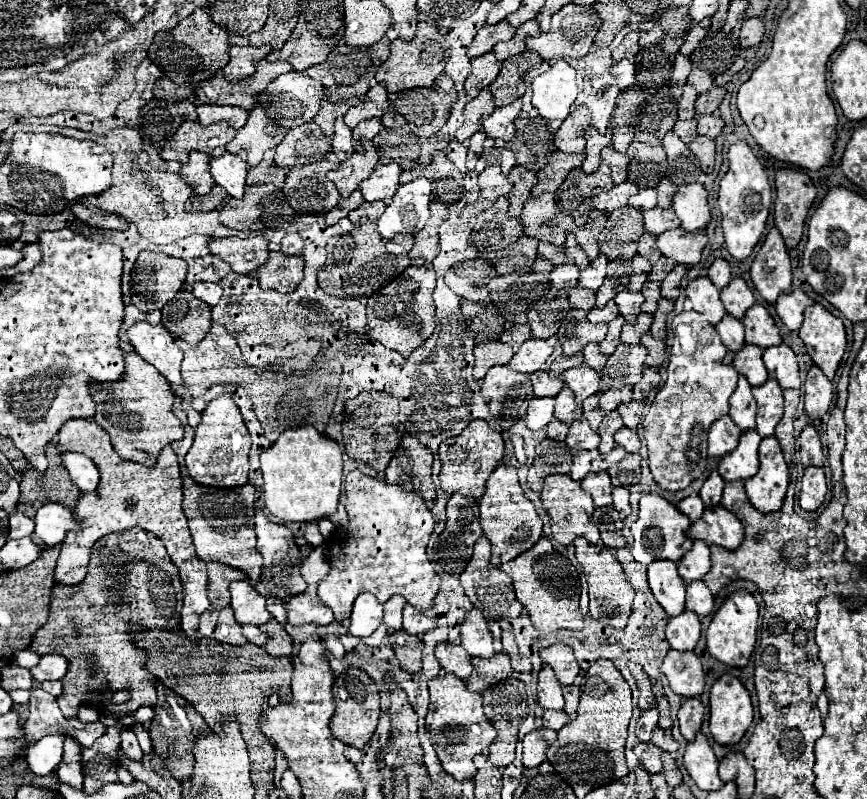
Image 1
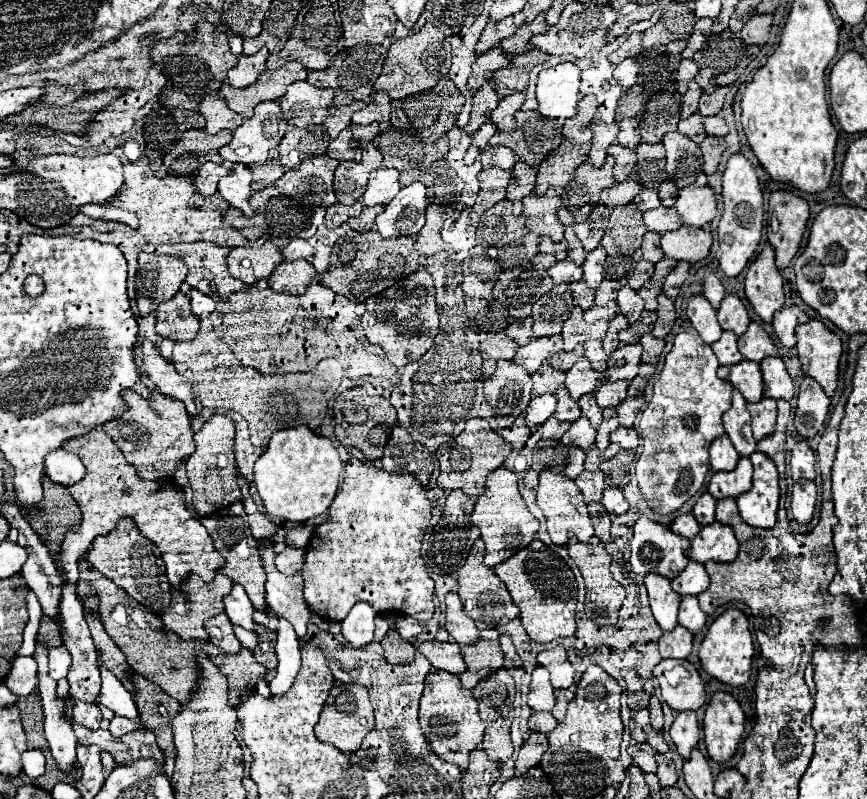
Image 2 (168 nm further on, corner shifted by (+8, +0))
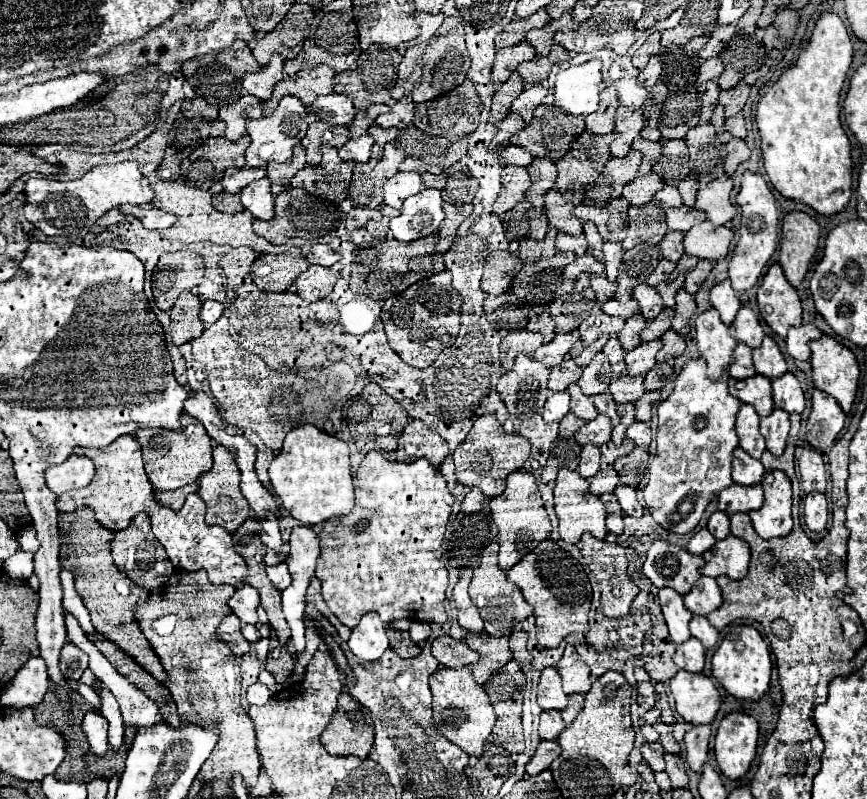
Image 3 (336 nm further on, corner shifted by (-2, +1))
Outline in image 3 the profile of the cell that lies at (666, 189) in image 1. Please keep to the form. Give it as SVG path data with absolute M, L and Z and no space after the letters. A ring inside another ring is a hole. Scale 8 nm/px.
M685 178L683 182L679 182L677 188L679 188L681 196L683 196L683 204L693 206L693 204L695 204L695 194L697 194L697 190L699 190L699 182L695 182L695 180L691 180L691 178Z

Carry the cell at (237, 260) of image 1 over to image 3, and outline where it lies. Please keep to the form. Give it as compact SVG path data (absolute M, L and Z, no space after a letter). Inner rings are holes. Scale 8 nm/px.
M291 248L283 254L261 254L251 264L251 278L261 290L283 292L287 290L295 276L307 268L307 260L301 256L299 248Z

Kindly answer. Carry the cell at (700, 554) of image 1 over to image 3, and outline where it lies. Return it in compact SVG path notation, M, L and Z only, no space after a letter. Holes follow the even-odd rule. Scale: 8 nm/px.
M701 576L697 580L697 584L683 596L683 600L685 600L685 606L693 614L703 614L703 616L707 616L711 610L719 608L719 604L723 602L721 590L719 590L715 578L709 578L709 576Z

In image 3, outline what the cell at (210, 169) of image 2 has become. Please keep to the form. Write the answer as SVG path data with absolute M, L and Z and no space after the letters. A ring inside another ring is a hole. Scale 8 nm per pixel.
M227 168L223 174L223 190L225 192L239 192L247 182L259 180L265 176L265 168Z

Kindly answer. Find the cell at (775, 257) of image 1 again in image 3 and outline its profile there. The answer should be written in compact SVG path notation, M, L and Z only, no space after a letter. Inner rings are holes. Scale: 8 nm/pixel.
M777 262L769 266L757 288L757 304L763 320L779 338L787 336L789 326L801 324L801 300Z

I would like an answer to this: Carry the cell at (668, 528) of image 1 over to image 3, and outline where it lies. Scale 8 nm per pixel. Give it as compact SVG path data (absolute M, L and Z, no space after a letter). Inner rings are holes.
M655 538L643 562L643 574L657 588L669 586L679 594L685 594L701 576L701 566L701 556L689 554L685 548L669 544L663 538Z

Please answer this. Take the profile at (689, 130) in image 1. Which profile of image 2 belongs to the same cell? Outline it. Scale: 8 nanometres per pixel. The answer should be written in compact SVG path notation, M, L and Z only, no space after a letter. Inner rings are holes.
M693 113L689 119L685 119L685 121L681 121L679 123L679 131L681 133L685 133L685 135L689 135L693 141L703 141L705 137L707 137L707 133L705 133L705 127L703 127L703 115L699 115L699 113Z

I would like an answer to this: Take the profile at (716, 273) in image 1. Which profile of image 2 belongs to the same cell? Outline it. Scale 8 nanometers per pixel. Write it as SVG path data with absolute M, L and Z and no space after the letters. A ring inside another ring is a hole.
M711 273L711 275L705 279L703 287L705 287L705 291L703 291L703 293L705 293L707 301L713 305L713 309L719 309L719 305L721 305L721 301L723 301L723 297L725 297L725 289L723 289L723 283L719 281L719 277Z

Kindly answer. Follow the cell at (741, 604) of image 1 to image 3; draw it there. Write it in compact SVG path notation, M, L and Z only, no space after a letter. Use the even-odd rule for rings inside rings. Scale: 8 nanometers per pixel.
M735 624L729 628L721 646L713 654L713 676L735 698L759 700L767 692L771 682L769 648L761 634L751 624Z

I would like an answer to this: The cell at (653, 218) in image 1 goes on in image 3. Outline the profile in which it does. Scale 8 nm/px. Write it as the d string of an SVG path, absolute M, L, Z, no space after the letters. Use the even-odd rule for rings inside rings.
M677 206L677 208L667 208L665 210L665 222L669 230L681 230L687 232L689 226L695 226L705 220L705 214L699 212L697 208L689 206Z

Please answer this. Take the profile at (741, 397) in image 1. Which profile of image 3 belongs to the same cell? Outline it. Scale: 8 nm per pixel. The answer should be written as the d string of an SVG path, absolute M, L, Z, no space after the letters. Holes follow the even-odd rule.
M751 404L741 406L741 410L737 412L735 428L737 428L737 436L739 436L739 446L749 456L759 460L765 450L765 440L759 432L759 414L755 412L755 408Z

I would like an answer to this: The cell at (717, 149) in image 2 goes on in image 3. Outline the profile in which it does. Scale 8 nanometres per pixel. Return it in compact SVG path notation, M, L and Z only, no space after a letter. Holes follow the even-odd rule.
M731 138L727 144L727 160L725 160L725 174L733 176L737 166L749 158L749 148L741 138Z

